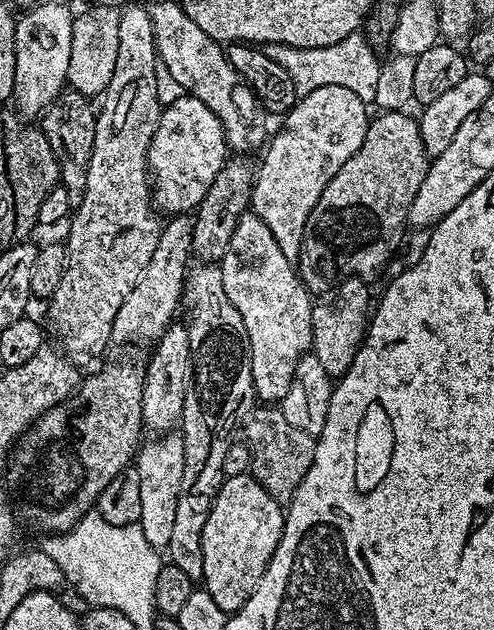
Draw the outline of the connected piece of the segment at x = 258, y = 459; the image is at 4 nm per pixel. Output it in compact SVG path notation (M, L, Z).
M270 404L255 409L250 417L245 419L244 426L244 441L250 448L249 473L253 474L254 479L279 502L289 503L300 480L304 480L308 468L314 463L315 435L300 432L300 428L288 424L281 409Z

